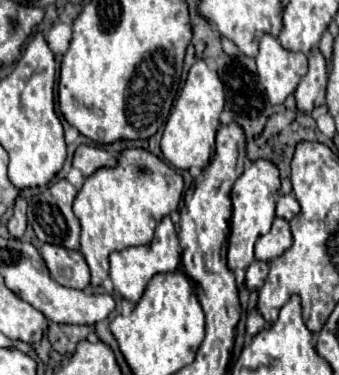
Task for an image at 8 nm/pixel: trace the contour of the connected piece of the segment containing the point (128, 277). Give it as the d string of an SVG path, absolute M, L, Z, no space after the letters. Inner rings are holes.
M166 216L158 224L154 240L150 244L146 244L146 246L134 246L134 248L126 248L126 250L110 254L110 280L114 282L114 290L120 292L122 298L126 298L132 306L136 306L138 300L142 298L142 294L144 294L150 278L154 274L176 272L178 266L180 266L178 232L176 232L174 222L170 220L170 216Z

